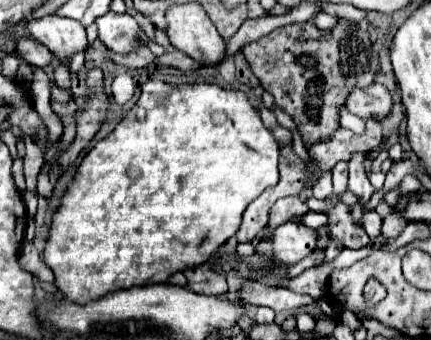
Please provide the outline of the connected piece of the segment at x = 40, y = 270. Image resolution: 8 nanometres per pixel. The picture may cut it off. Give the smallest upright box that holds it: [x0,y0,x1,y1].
[19,241,53,281]

